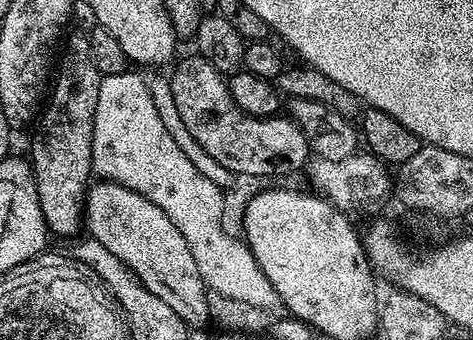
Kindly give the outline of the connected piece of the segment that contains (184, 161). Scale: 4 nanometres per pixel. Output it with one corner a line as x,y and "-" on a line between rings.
133,73
107,74
99,84
93,140
96,173
145,196
171,218
194,254
199,274
210,291
257,306
276,307
279,299
275,288
263,276
251,248
244,241
236,242
221,223
225,218
226,191
207,180
175,144
155,108
150,83

